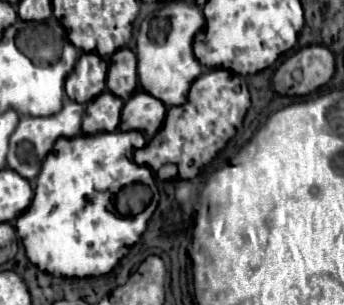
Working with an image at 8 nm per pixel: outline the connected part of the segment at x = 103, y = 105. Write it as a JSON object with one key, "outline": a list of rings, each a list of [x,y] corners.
{"outline":[[[109,92],[99,94],[93,102],[87,104],[83,116],[83,132],[97,134],[97,132],[115,132],[121,120],[121,106],[123,102]]]}

